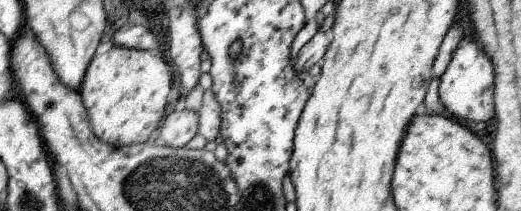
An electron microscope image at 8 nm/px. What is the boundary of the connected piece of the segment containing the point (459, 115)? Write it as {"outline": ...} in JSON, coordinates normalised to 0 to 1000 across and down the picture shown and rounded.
{"outline":[[[906,156],[906,194],[894,175],[879,204],[879,223],[868,251],[868,289],[860,299],[856,336],[845,365],[841,393],[841,460],[852,517],[864,555],[875,573],[940,573],[948,555],[948,318],[933,251],[925,242],[925,213],[914,194]]]}

